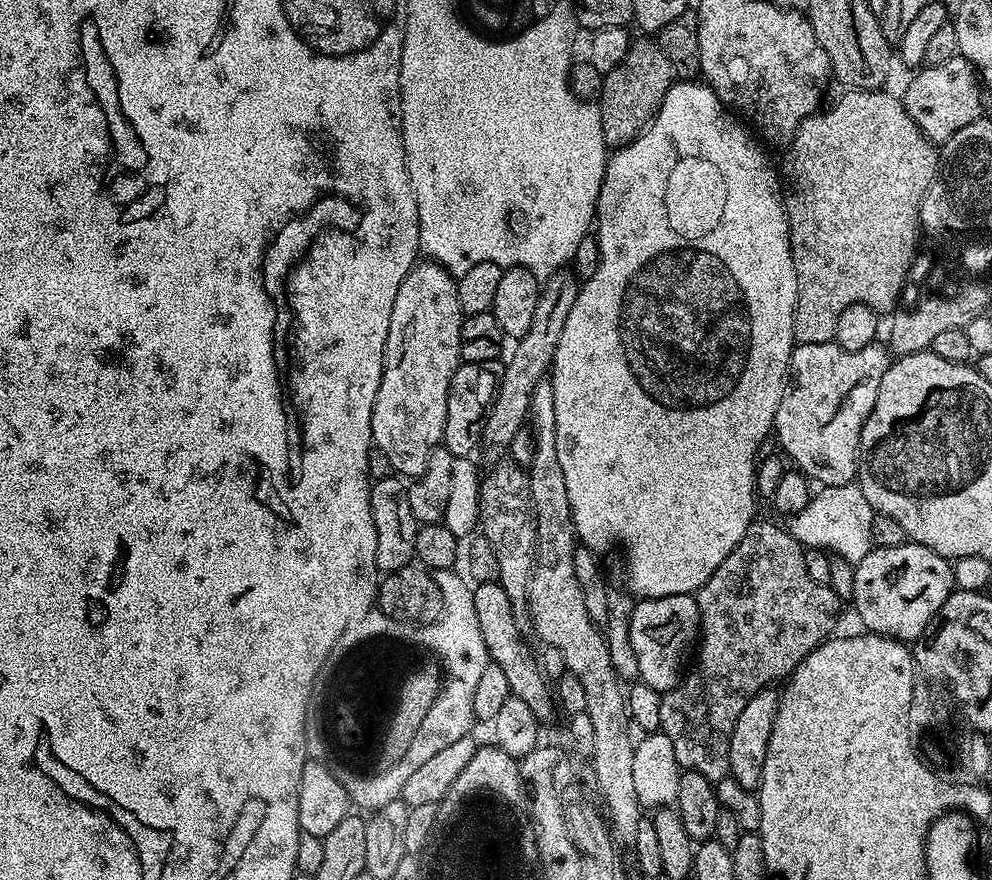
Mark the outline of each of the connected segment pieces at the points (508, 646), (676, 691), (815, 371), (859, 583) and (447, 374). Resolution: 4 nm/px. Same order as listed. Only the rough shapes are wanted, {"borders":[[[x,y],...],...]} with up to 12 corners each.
{"borders":[[[497,583],[471,589],[470,611],[488,659],[512,695],[542,722],[554,708],[549,679]],[[787,527],[695,593],[696,669],[660,697],[681,769],[730,775],[746,702],[837,631]],[[796,344],[779,451],[817,485],[857,479],[890,353]],[[921,544],[873,547],[851,603],[869,633],[915,642],[954,590]],[[413,264],[390,314],[372,442],[421,476],[460,367],[457,277]]]}

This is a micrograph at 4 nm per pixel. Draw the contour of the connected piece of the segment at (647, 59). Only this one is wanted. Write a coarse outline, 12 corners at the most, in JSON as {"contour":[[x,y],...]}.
{"contour":[[652,38],[633,39],[603,73],[609,146],[631,144],[674,83]]}

